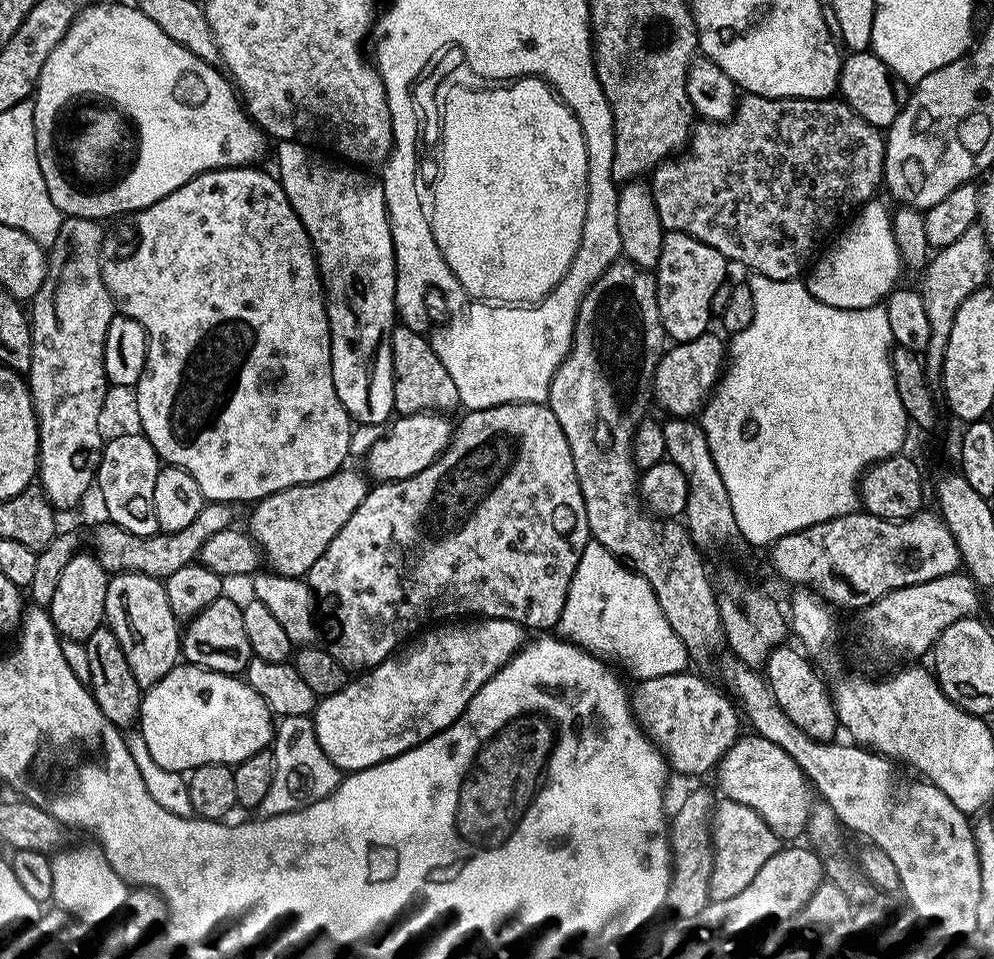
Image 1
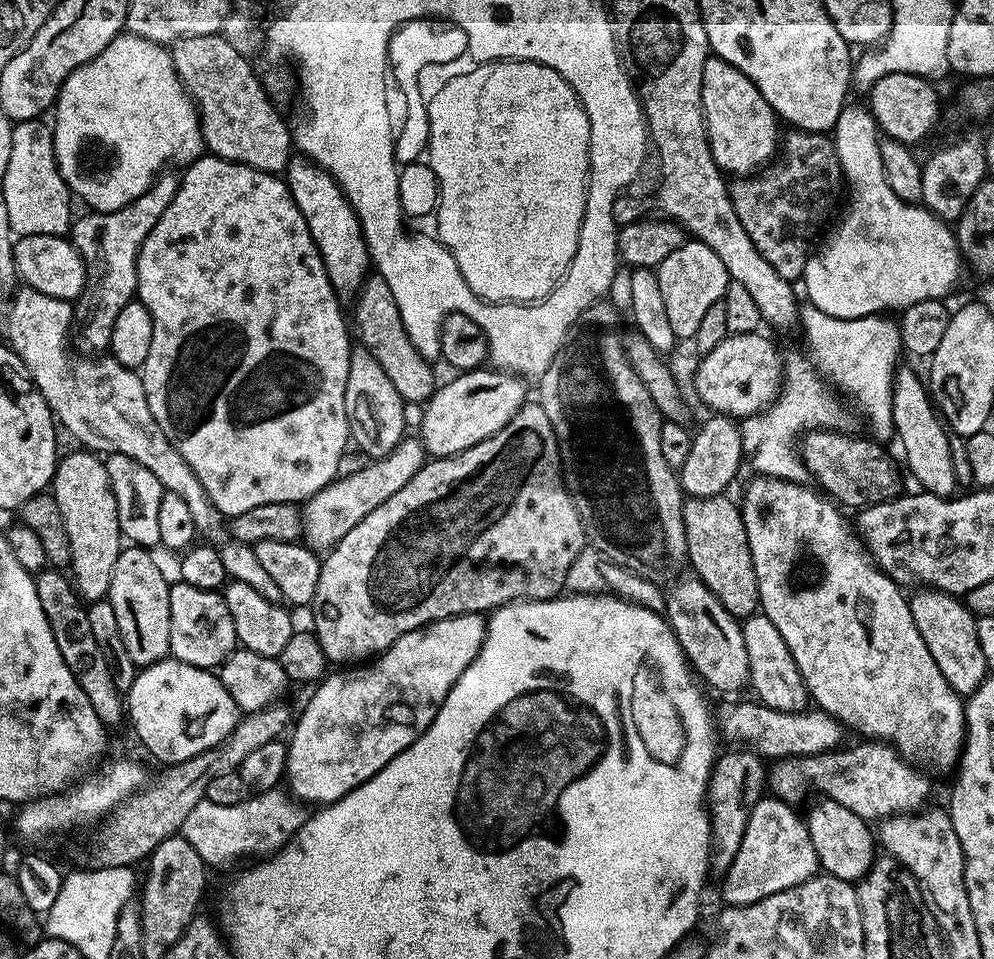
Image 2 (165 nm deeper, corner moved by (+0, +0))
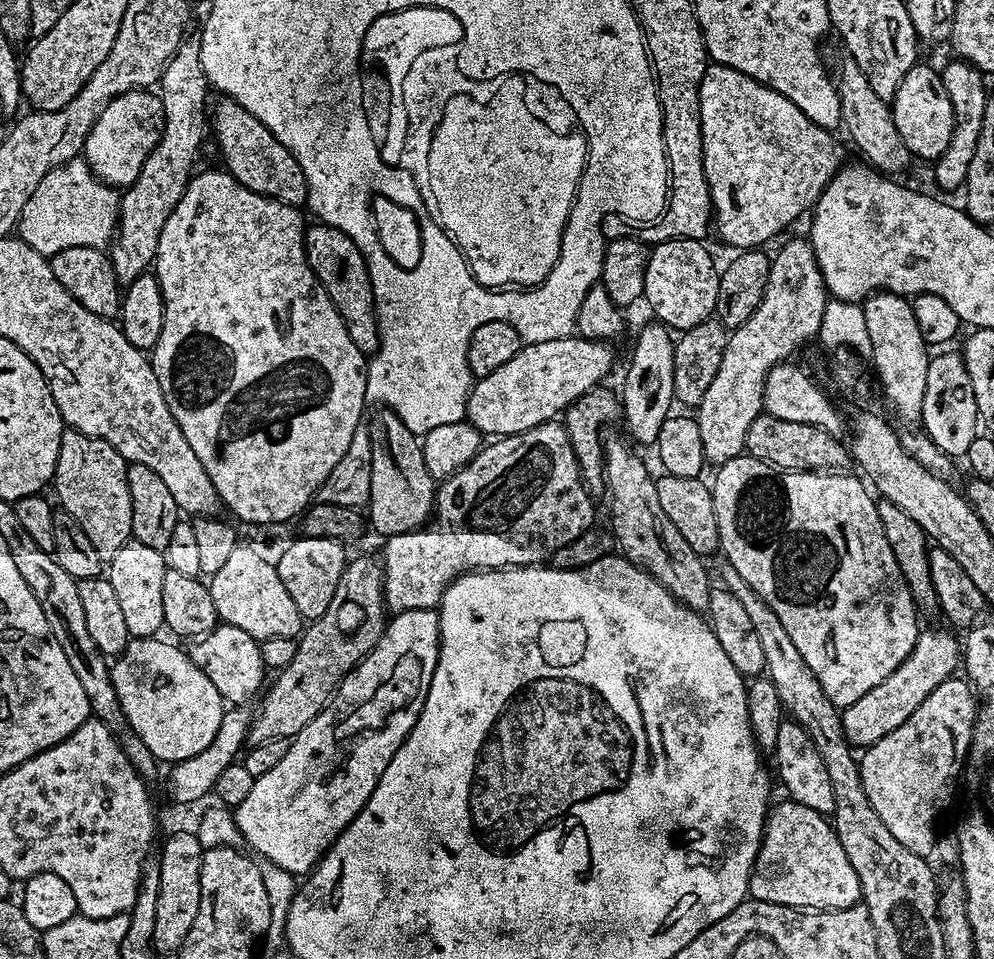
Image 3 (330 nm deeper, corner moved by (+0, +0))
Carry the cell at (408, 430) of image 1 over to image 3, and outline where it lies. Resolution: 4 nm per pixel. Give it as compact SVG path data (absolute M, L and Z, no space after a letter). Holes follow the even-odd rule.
M578 334L563 336L550 342L524 344L506 366L498 366L494 374L479 377L468 394L466 419L488 438L503 438L530 430L539 424L555 421L574 401L582 398L601 383L612 368L611 343L602 340L584 340Z

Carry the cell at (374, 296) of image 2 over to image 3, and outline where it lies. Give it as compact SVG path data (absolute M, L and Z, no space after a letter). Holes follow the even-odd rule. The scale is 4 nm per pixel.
M312 222L305 227L304 243L308 250L308 265L318 282L330 294L330 302L338 310L342 322L346 326L346 334L358 350L365 354L375 353L380 347L380 331L376 329L376 303L372 293L372 283L363 254L342 234L342 230L334 230L334 226Z

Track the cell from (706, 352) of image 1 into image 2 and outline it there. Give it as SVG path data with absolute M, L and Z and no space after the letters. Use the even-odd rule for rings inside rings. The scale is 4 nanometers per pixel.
M763 331L751 332L750 334L730 334L714 350L703 353L699 357L700 365L696 368L696 377L692 384L696 387L696 396L709 409L712 414L743 418L746 416L757 416L765 408L769 408L776 397L780 395L784 383L784 370L786 367L785 357L780 357L776 344L770 337L764 336Z

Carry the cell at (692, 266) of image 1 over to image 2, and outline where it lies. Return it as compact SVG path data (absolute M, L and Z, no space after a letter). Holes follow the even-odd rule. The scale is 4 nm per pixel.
M685 239L684 243L674 250L674 254L666 254L666 258L655 269L658 286L662 286L662 298L666 302L666 318L670 318L670 330L674 330L677 341L691 341L698 330L698 322L714 302L723 300L724 291L730 283L726 266L722 266L722 258L710 250L700 240Z

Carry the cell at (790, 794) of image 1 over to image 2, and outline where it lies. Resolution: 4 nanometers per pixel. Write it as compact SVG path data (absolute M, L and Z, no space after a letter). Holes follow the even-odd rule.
M860 743L864 744L854 745L849 752L833 750L819 752L816 756L788 756L785 760L775 761L766 776L771 795L796 806L816 784L817 793L821 797L846 806L847 810L852 810L867 822L879 822L889 816L915 814L929 803L931 782L922 773L915 772L920 770L905 760L891 744Z

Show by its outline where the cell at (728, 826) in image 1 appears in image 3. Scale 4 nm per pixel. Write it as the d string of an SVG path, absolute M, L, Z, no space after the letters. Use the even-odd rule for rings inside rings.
M792 799L782 800L781 804L771 805L764 822L764 837L748 879L748 896L795 908L849 908L861 903L860 879L854 874L854 866L850 866L850 858L846 858L846 850L842 850L842 842L838 842L838 834L829 817Z

